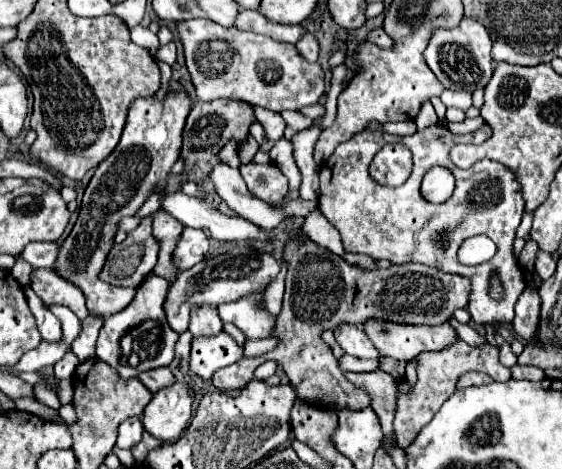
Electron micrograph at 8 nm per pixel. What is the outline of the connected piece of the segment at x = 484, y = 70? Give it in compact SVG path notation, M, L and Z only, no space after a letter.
M463 17L453 29L435 29L425 49L425 61L445 89L475 91L485 89L491 79L491 39L487 29L473 17Z

